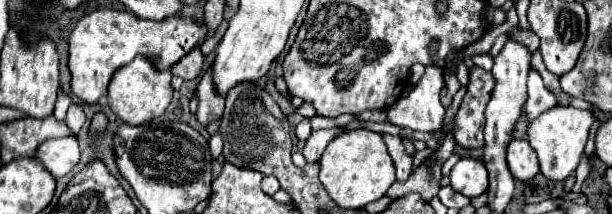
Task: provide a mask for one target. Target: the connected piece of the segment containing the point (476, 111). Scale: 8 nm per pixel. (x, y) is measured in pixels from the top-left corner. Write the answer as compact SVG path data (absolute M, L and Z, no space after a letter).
M473 67L469 73L467 93L455 115L453 133L463 147L483 147L485 107L493 93L493 75L481 67Z

